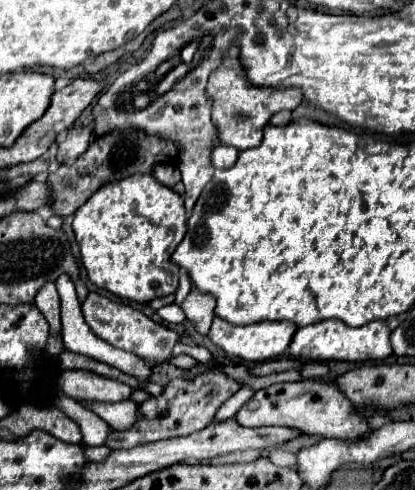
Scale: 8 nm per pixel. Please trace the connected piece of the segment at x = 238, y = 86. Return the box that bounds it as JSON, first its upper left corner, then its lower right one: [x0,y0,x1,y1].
[205,42,303,152]

